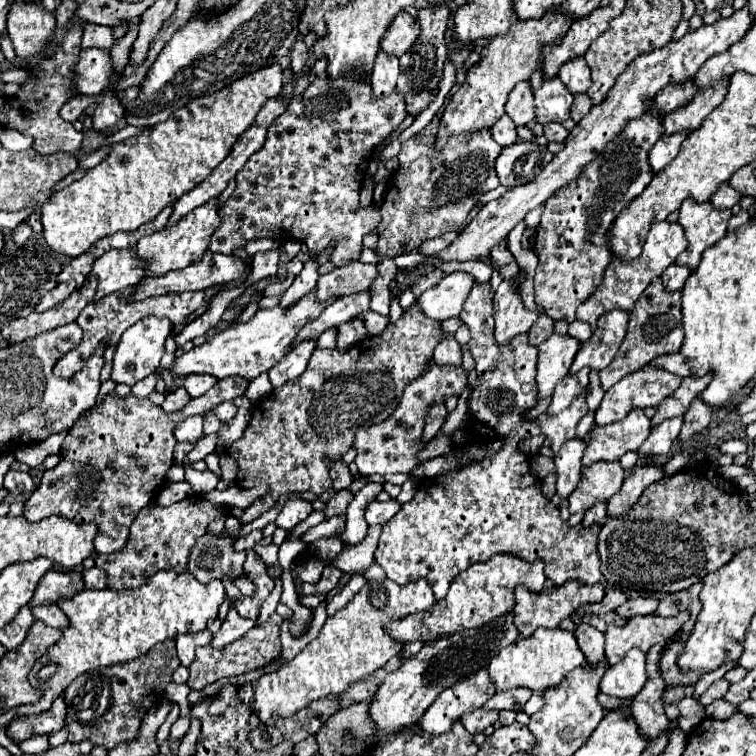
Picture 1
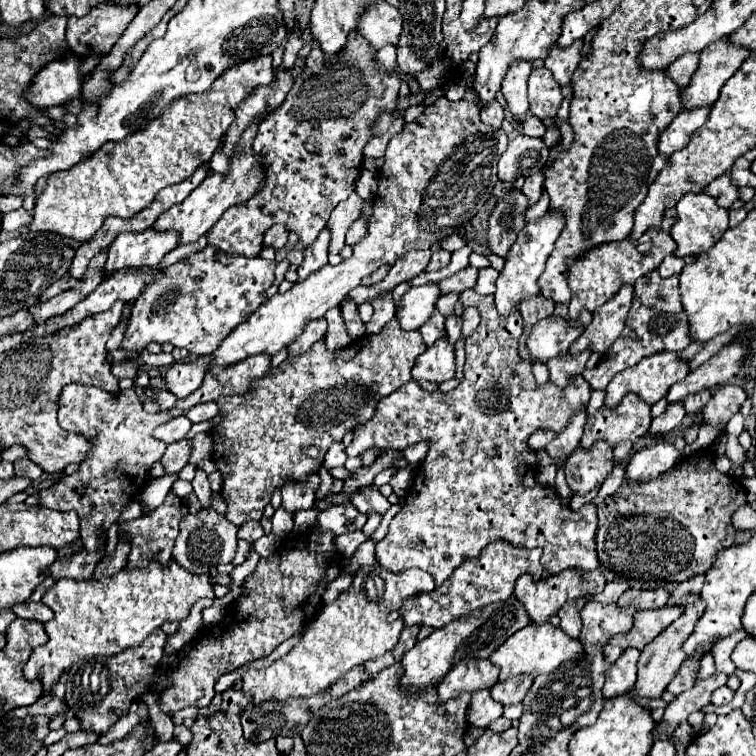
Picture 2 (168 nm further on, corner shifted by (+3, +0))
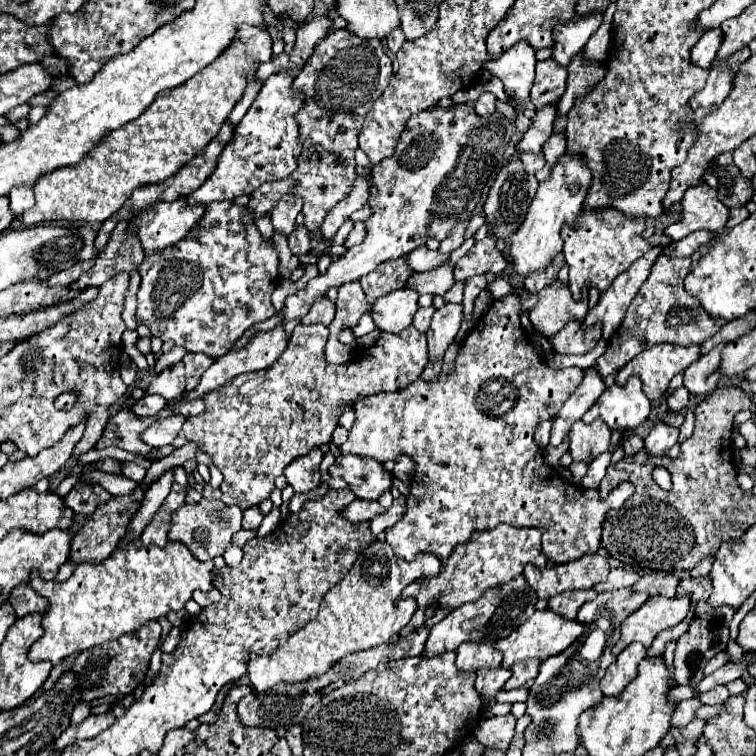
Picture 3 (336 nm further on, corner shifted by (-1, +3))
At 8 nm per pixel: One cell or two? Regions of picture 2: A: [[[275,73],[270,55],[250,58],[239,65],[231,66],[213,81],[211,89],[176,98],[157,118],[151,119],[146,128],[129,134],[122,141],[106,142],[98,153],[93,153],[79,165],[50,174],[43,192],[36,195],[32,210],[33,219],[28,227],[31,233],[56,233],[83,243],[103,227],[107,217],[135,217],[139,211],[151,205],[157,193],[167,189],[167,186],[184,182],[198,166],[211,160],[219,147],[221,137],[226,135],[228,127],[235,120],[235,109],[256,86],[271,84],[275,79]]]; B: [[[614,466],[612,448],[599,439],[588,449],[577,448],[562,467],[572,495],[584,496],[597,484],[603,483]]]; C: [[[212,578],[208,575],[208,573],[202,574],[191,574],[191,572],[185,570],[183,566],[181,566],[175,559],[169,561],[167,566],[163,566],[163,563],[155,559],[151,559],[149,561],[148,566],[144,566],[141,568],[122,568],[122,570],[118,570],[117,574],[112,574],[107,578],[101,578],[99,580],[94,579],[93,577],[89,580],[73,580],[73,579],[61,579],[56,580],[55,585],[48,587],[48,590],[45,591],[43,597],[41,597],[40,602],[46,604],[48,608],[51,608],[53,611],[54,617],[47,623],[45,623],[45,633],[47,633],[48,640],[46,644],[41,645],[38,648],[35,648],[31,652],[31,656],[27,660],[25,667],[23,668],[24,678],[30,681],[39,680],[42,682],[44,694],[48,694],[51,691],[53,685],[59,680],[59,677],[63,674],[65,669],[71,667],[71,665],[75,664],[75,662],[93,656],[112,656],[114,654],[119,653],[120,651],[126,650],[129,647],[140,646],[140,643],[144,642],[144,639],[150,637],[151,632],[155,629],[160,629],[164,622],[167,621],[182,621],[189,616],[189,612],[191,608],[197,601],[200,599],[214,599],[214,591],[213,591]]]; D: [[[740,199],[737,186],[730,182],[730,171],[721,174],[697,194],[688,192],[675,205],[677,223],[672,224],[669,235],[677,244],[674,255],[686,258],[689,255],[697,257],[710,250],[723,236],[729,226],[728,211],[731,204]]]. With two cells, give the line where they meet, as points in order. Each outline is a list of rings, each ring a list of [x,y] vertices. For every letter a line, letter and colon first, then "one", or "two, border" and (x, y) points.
A: one
B: one
C: one
D: two, border (703, 192), (709, 194), (727, 211)

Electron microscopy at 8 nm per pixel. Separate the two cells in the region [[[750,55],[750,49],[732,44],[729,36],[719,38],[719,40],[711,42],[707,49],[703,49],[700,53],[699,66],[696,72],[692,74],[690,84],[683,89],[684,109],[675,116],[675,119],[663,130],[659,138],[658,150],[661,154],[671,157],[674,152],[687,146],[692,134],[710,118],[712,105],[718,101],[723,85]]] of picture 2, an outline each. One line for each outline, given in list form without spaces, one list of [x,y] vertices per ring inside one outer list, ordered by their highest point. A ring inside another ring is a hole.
[[[729,36],[711,42],[711,45],[700,53],[699,66],[692,74],[690,84],[683,89],[684,109],[699,109],[699,107],[714,105],[715,101],[718,101],[723,85],[750,55],[750,49],[732,44]]]
[[[708,105],[699,109],[683,109],[679,112],[671,124],[663,130],[658,143],[659,152],[671,157],[674,152],[685,148],[692,134],[710,118],[711,109],[712,105]]]

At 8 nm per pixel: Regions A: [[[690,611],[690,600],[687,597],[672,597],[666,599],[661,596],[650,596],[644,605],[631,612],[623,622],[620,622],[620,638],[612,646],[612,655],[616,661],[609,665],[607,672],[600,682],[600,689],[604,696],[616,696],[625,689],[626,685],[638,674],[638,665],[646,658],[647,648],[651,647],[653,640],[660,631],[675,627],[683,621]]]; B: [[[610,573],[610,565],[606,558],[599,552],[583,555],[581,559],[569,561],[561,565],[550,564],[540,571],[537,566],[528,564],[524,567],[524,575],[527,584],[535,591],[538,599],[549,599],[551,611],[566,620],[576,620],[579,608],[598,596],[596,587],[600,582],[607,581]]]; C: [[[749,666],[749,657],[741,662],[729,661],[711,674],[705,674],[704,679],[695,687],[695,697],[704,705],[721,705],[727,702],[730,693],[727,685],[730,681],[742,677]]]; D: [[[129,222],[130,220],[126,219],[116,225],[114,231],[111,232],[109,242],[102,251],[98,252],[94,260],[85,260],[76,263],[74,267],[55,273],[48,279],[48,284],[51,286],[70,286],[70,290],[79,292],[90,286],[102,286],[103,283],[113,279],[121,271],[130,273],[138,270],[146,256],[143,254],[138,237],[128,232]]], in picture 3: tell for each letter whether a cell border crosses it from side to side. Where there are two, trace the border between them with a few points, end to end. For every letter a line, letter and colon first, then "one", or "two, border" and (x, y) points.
A: two, border (646, 648), (640, 642), (634, 641), (615, 655)
B: two, border (595, 587), (567, 590), (555, 594), (549, 599)
C: two, border (726, 686), (723, 684), (714, 686), (697, 697)
D: two, border (94, 260), (93, 264), (69, 285)

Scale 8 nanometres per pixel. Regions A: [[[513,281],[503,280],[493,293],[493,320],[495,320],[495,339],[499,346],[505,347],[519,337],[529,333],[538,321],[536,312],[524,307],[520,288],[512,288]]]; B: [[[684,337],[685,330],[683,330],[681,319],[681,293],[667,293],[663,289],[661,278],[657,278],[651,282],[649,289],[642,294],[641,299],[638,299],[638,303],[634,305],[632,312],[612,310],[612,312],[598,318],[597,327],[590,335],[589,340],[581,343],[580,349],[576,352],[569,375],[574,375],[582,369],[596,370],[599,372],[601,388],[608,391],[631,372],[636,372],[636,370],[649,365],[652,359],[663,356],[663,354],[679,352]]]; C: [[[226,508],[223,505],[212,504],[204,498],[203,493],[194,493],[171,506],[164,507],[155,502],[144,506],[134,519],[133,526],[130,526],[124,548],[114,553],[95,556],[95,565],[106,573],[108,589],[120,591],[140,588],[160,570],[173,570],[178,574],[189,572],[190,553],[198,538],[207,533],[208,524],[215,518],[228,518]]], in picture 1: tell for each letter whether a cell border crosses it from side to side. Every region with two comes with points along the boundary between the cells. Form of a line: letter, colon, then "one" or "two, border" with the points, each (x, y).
A: one
B: two, border (629, 313), (626, 330), (619, 348), (611, 362), (600, 373)
C: one

